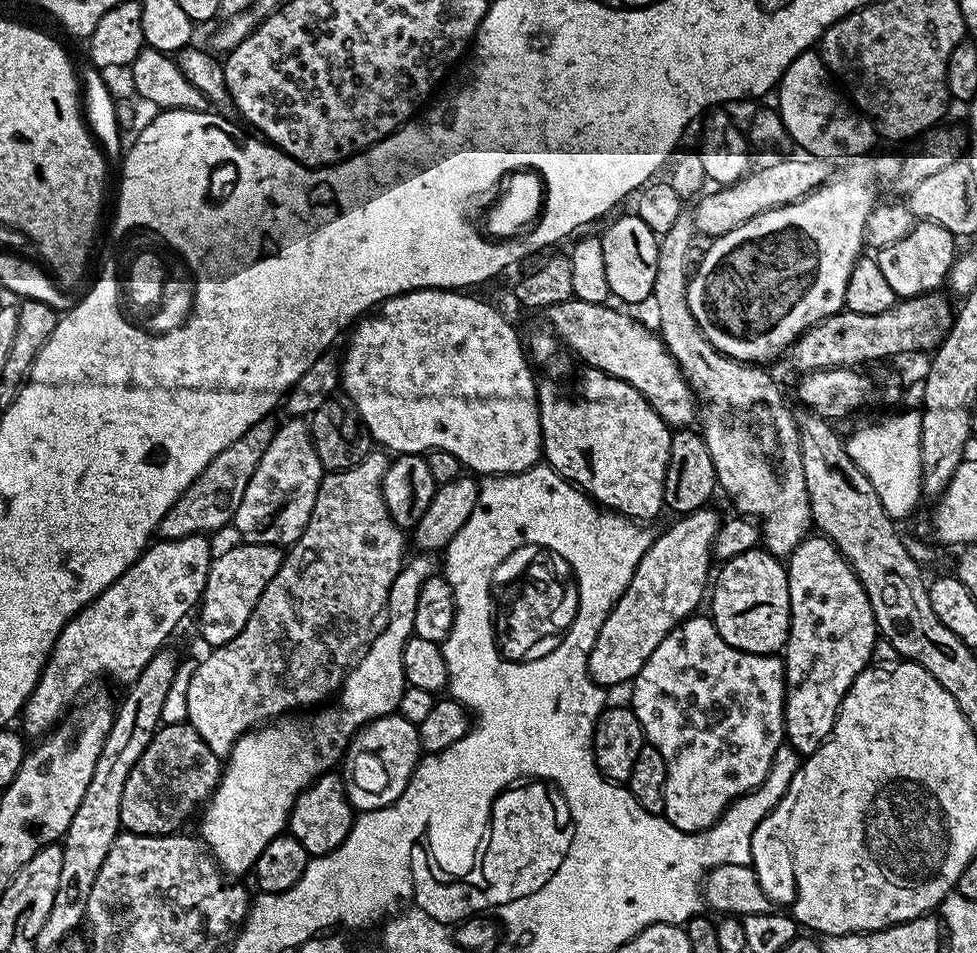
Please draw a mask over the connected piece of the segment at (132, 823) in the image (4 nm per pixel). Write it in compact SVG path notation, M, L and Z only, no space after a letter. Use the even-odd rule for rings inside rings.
M187 722L161 725L154 738L134 764L134 768L126 778L125 789L122 790L121 813L119 822L123 831L136 833L139 836L173 835L196 810L207 803L220 780L222 760L208 746L192 724Z

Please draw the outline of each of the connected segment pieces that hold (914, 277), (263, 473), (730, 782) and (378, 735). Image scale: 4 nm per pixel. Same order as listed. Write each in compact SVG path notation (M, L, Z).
M922 220L910 230L910 234L906 234L906 238L893 242L891 246L875 249L874 255L886 283L890 290L894 290L897 298L922 296L926 292L937 291L947 281L948 271L951 270L958 255L956 244L957 237L953 236L950 230L946 230L946 226Z
M288 418L276 429L242 502L238 505L234 529L245 544L275 544L291 546L302 534L310 514L314 510L316 495L326 470L318 458L318 450L312 441L309 421L304 418Z
M693 614L687 620L683 620L678 627L670 630L662 642L658 642L658 650L650 654L646 666L637 674L632 688L632 701L630 707L638 718L638 722L644 731L644 739L653 744L662 754L666 762L666 802L664 803L663 817L670 821L678 830L683 832L705 832L707 828L717 824L721 814L728 806L735 802L739 796L754 791L768 776L770 766L774 762L774 754L780 745L785 743L784 735L784 662L779 655L759 656L753 652L743 652L734 646L727 644L718 634L716 624L707 615Z
M399 714L371 720L352 737L342 761L346 794L357 813L390 806L406 790L412 772L422 759L420 729Z

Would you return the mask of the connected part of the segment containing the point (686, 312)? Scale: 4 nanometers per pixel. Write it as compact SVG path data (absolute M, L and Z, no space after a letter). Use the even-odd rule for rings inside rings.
M681 210L678 214L678 219L674 221L674 226L670 226L670 230L666 230L664 236L659 237L660 245L658 246L658 278L654 278L654 290L652 291L650 300L651 303L656 303L656 316L660 319L660 328L658 327L658 335L664 341L664 345L668 348L668 353L672 355L678 362L680 373L684 375L684 380L691 386L692 391L702 407L698 412L698 424L702 429L702 435L706 446L710 450L710 458L714 458L714 470L716 471L716 482L721 493L732 499L732 504L736 507L735 511L745 518L755 518L762 529L762 544L768 553L772 556L787 558L792 555L798 545L803 542L805 536L809 535L810 529L813 527L812 511L810 510L810 502L808 501L808 491L806 490L806 474L802 474L802 446L800 445L800 431L796 425L796 418L793 409L787 408L784 405L784 396L780 393L780 388L776 385L776 380L767 371L764 366L755 364L744 364L740 360L730 358L726 354L722 354L715 348L702 334L702 330L698 326L698 322L694 322L694 316L690 314L690 306L688 305L688 282L690 279L690 269L688 266L688 254L694 247L694 241L697 239L696 223L692 217L691 211Z

